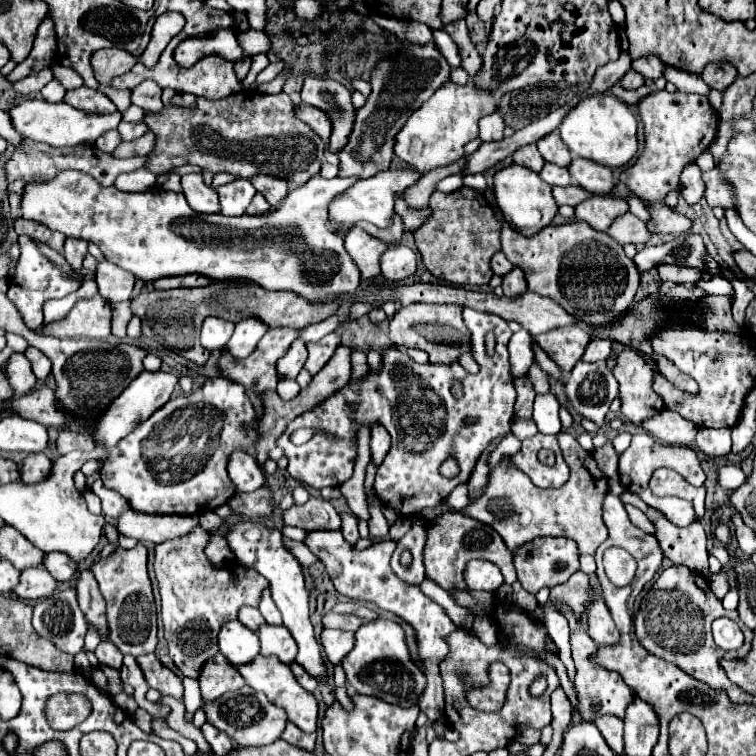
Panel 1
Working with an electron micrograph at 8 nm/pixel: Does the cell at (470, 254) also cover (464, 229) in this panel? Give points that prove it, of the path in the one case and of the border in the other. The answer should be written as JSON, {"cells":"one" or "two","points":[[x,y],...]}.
{"cells":"one","points":[[464,242]]}

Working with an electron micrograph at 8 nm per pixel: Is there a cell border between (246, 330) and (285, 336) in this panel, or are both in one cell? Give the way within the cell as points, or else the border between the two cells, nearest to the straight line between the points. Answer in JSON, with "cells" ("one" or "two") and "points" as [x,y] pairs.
{"cells":"two","points":[[224,351],[230,353],[233,357],[236,357],[236,360],[246,359],[257,348],[259,341],[263,338],[263,335],[265,335],[268,329]]}

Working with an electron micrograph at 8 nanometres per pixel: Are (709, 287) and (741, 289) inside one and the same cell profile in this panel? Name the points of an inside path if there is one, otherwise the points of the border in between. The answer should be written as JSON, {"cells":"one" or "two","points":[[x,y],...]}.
{"cells":"two","points":[[721,275],[723,278],[727,279],[727,281],[731,282],[731,285],[733,286],[733,289],[736,294],[733,299]]}

